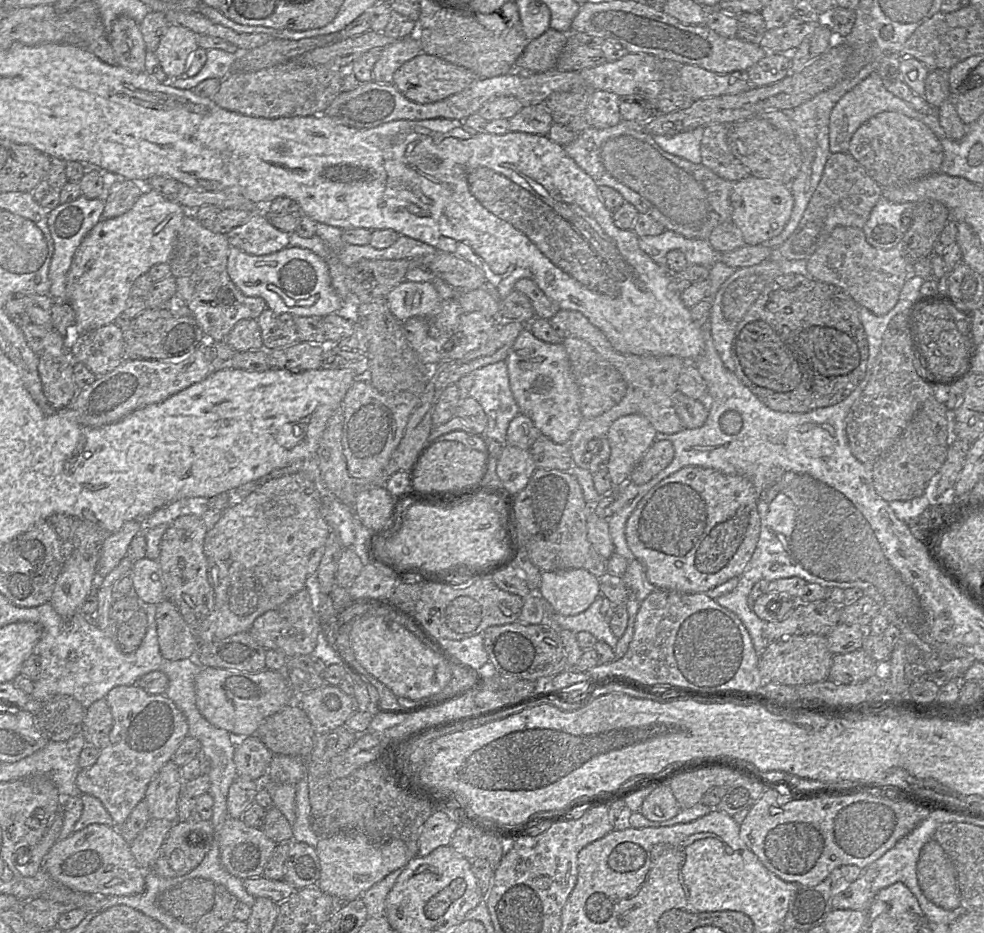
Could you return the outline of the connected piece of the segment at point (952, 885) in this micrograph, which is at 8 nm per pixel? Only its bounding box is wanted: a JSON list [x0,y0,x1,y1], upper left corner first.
[916,838,961,910]

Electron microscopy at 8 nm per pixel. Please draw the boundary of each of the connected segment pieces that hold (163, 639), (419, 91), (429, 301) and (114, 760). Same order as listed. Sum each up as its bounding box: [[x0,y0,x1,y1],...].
[[156,599,199,658],[392,52,478,104],[386,280,440,338],[76,685,188,826]]

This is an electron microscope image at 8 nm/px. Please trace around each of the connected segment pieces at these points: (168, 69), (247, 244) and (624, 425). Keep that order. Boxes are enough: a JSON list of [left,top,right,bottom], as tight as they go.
[[154,25,197,78],[226,211,290,255],[606,414,656,487]]

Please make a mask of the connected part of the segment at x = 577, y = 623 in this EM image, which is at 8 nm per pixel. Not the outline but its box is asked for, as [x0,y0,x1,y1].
[546,594,634,660]

